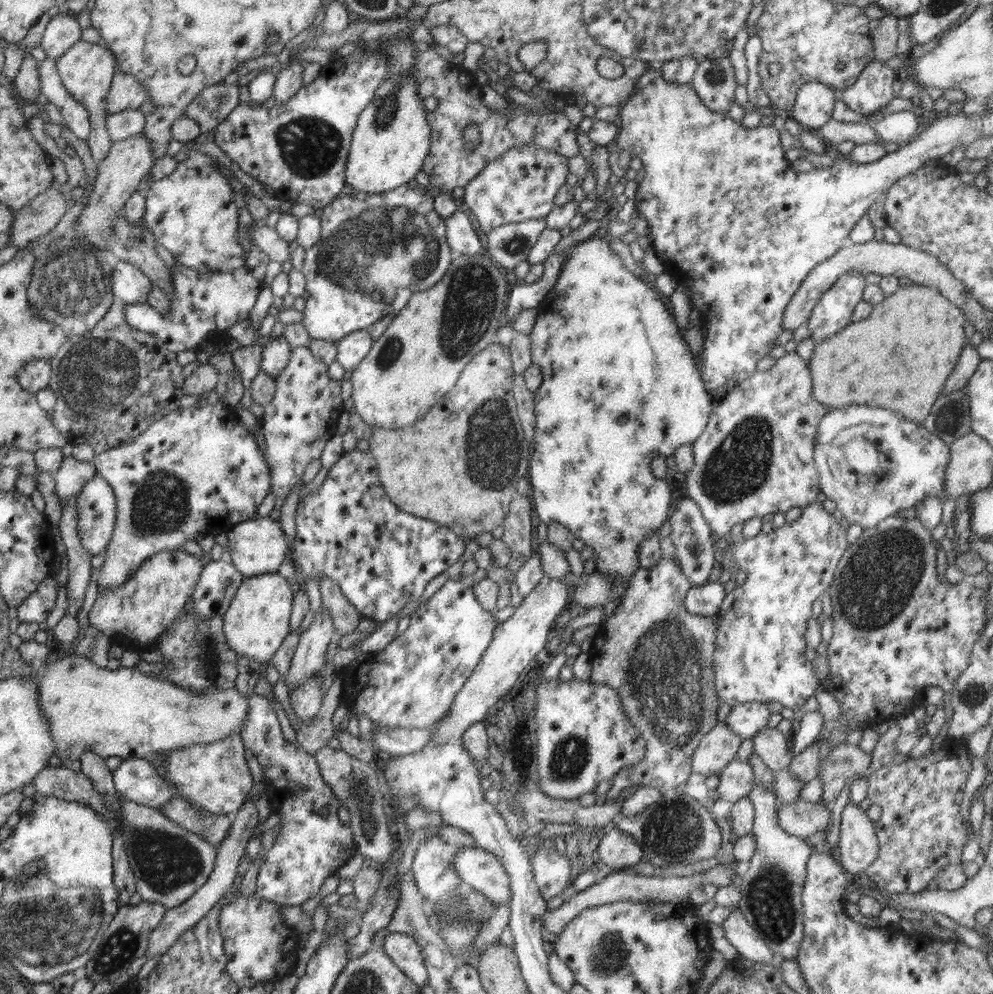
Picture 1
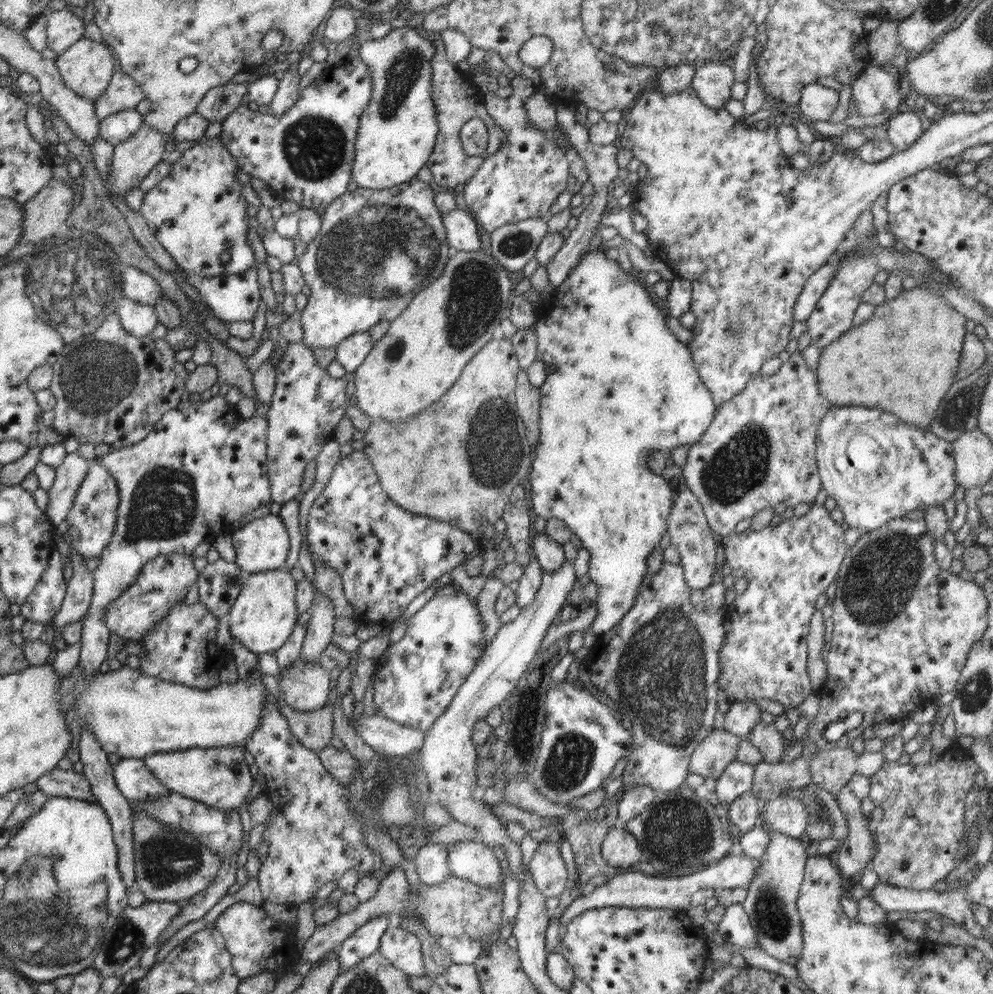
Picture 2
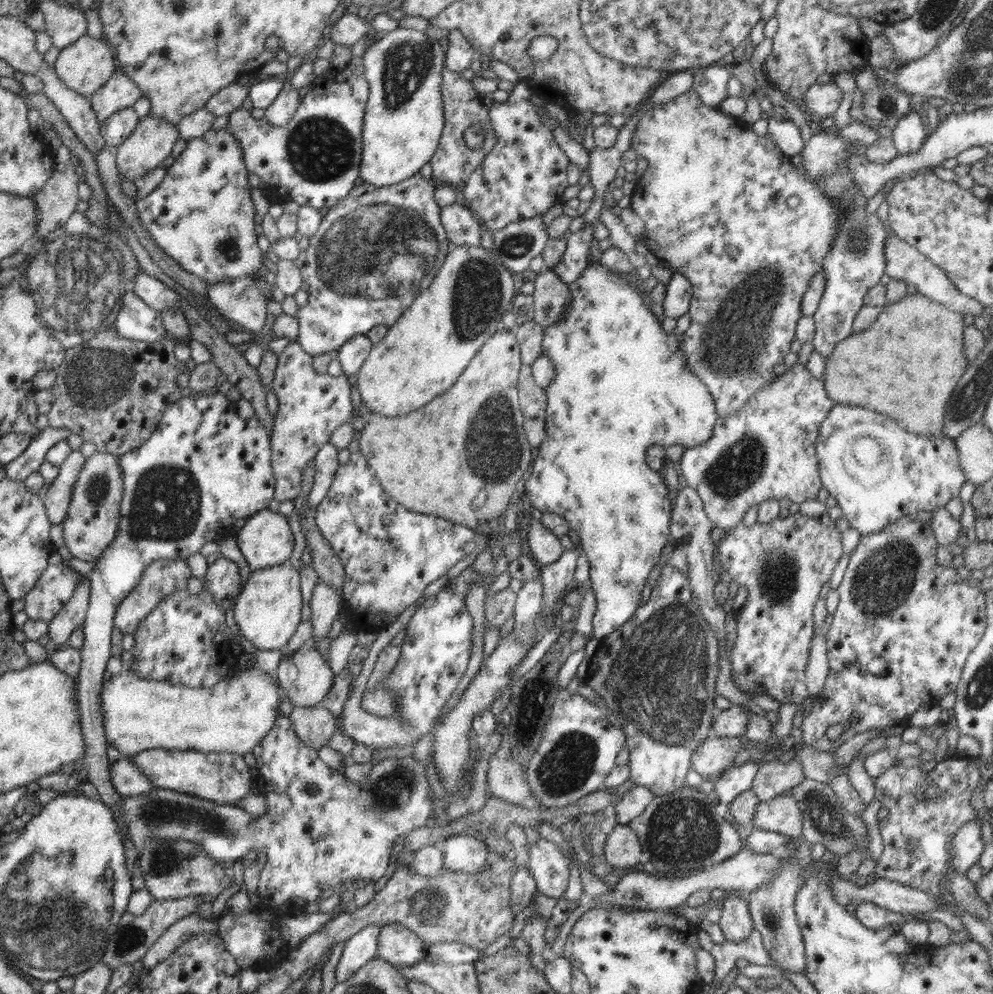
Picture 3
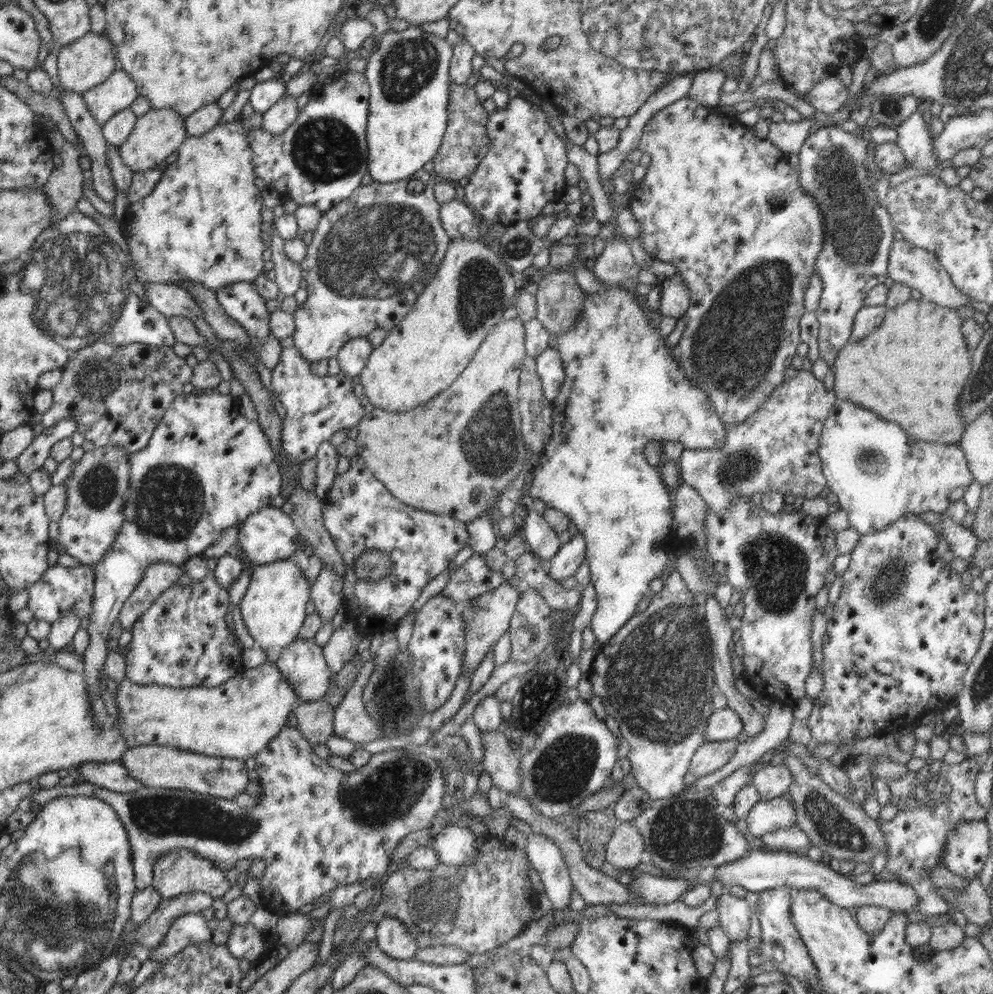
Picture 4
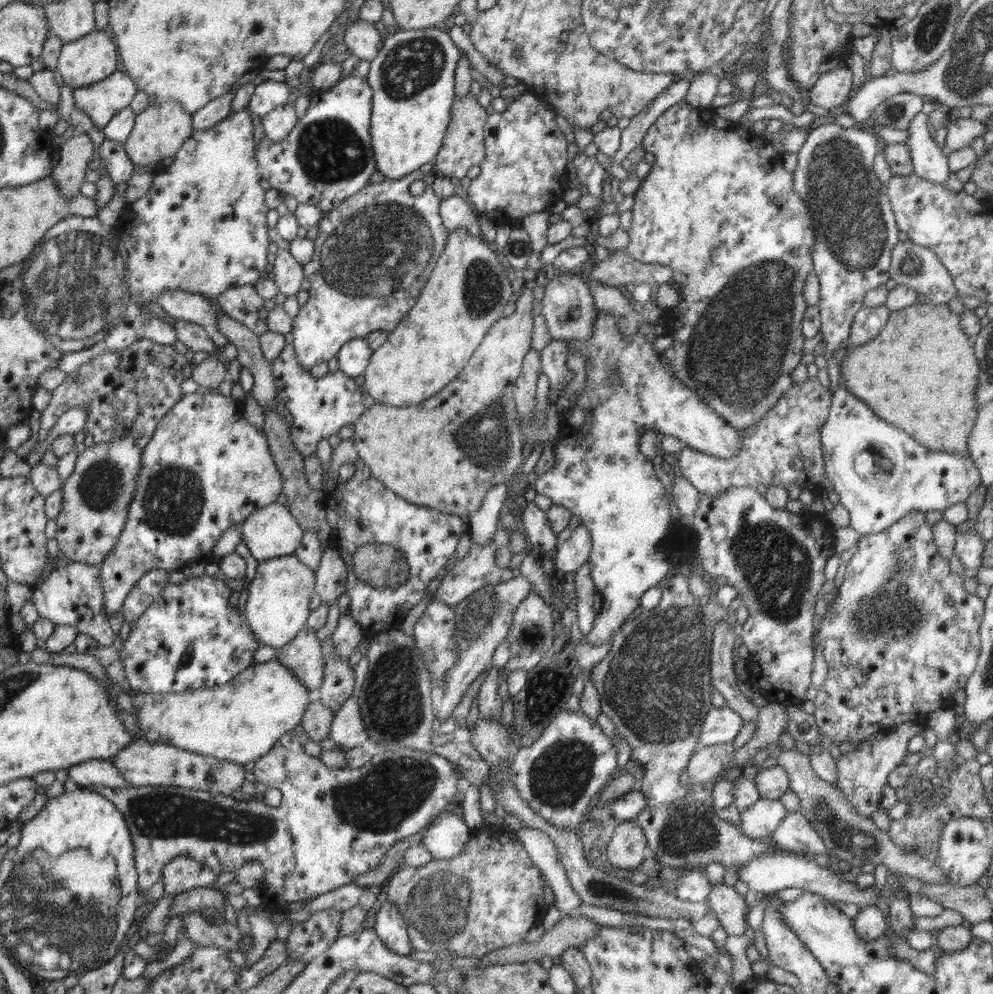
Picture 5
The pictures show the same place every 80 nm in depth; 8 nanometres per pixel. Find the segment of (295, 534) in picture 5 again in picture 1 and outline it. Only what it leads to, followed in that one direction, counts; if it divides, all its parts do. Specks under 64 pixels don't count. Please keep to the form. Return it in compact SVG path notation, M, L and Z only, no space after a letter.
M256 516L254 519L239 522L226 532L226 538L228 539L226 558L245 578L277 573L286 558L286 553L289 552L287 537L279 521L270 517Z

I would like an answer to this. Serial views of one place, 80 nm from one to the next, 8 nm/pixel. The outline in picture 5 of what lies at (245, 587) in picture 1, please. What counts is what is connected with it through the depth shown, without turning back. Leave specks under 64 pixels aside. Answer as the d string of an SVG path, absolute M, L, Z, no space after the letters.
M295 555L258 562L256 576L249 585L248 602L243 615L246 616L246 623L260 641L260 645L279 650L307 627L308 615L311 612L310 600L312 594L315 594L315 586L315 572Z

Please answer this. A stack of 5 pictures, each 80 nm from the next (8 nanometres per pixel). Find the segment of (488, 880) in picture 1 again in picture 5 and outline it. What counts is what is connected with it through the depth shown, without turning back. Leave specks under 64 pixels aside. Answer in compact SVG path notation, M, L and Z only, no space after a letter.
M443 811L431 820L429 828L424 831L423 846L435 862L448 860L463 853L470 841L471 831L462 816Z

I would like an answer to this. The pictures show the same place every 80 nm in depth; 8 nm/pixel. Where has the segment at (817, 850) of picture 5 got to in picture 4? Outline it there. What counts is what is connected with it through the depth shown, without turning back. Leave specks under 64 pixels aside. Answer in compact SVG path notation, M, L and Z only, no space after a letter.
M797 823L786 830L778 830L763 835L760 840L755 841L762 850L799 853L807 846L812 847L812 841L808 839L808 835Z

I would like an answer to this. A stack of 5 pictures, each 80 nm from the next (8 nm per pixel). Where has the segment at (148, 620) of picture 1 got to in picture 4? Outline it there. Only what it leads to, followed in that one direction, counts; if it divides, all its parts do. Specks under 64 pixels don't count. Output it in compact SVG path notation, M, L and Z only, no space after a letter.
M152 564L136 586L132 595L125 601L117 616L122 629L132 631L136 621L162 595L162 592L178 585L178 580L184 575L184 568L176 564Z

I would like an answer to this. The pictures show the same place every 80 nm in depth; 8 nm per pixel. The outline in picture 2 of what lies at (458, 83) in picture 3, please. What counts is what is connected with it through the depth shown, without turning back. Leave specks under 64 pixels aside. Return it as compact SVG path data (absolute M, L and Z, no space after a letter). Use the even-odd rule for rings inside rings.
M434 56L430 61L430 66L434 107L436 107L436 115L438 115L438 136L436 136L434 152L430 154L430 158L425 165L432 172L431 183L434 187L446 192L447 190L452 191L458 184L466 184L480 168L484 157L494 155L502 147L505 134L502 134L502 130L494 124L494 120L486 113L483 102L484 93L474 84L471 76L466 73L464 68L453 67L446 58L438 56ZM472 118L479 118L484 121L488 129L488 148L486 148L485 155L479 157L467 156L459 139L462 127Z

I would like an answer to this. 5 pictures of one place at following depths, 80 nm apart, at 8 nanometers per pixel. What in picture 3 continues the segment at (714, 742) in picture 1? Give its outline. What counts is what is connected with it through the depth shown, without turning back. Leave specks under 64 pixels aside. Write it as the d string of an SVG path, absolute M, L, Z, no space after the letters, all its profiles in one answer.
M711 734L694 750L691 756L691 770L695 770L702 777L721 774L733 765L733 760L741 747L739 737Z

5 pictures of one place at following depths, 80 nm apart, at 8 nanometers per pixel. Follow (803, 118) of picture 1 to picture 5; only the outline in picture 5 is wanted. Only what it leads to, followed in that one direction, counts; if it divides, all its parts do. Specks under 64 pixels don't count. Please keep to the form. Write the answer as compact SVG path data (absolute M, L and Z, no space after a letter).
M844 62L830 71L821 73L814 87L809 90L810 101L827 113L840 110L846 100L849 100L853 90L853 77L852 71Z

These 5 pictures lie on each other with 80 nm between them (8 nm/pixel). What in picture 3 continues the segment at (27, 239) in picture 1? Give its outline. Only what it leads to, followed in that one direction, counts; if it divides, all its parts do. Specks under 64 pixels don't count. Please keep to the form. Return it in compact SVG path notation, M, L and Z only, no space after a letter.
M74 160L68 163L63 172L54 170L46 184L33 195L38 206L38 231L36 238L46 236L66 224L76 211L80 202L78 184L80 176L76 174Z

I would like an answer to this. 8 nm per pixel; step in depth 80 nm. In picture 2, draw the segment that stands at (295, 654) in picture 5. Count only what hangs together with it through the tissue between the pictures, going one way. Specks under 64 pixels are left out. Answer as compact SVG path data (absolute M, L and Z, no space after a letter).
M303 658L295 660L279 674L280 690L286 705L294 711L314 712L322 709L332 689L329 673L317 662Z

